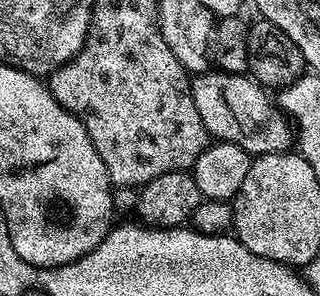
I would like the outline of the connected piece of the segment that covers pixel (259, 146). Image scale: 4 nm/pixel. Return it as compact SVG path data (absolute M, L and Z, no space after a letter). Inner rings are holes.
M206 71L196 74L189 86L195 111L199 111L199 119L203 119L210 138L235 143L251 155L287 153L294 148L295 129L290 118L265 86L252 77L245 73Z

